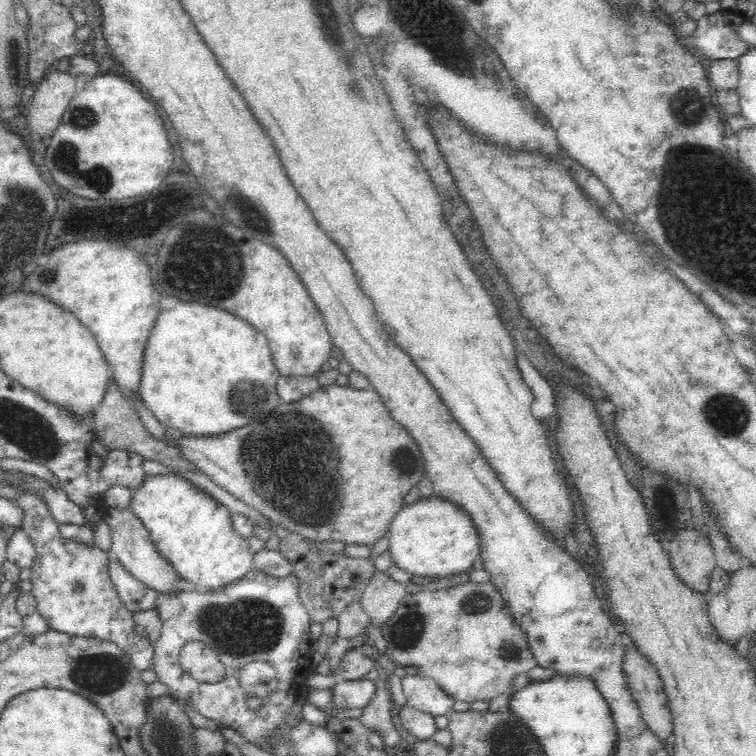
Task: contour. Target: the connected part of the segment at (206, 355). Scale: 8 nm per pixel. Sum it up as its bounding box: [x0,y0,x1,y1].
[141,302,280,438]

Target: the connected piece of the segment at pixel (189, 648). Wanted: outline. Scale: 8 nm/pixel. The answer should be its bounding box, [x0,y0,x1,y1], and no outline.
[178,640,227,683]

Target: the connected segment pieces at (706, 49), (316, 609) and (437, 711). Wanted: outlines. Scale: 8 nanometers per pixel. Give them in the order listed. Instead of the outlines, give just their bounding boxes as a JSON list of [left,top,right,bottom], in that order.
[[690,10,748,59],[277,529,375,623],[402,675,455,717]]

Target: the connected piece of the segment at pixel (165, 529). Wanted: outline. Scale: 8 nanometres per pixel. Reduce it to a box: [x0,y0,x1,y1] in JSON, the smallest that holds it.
[130,475,254,592]

